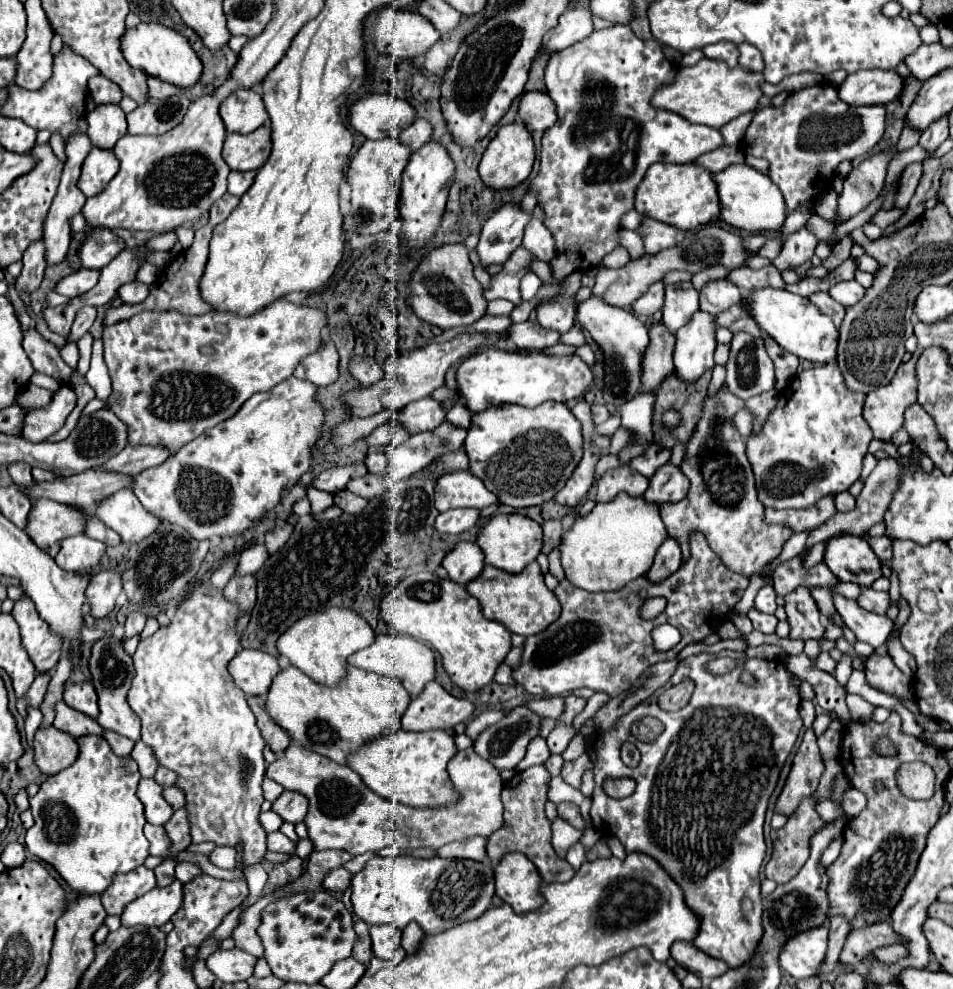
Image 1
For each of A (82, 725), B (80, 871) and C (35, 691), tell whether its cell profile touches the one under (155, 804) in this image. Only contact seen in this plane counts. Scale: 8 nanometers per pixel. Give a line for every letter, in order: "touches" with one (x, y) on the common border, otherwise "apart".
A: apart
B: touches (139, 799)
C: apart

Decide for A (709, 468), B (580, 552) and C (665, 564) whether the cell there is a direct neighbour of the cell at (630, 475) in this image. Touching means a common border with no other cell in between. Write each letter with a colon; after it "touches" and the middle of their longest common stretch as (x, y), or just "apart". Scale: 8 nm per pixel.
A: apart
B: touches (618, 494)
C: apart

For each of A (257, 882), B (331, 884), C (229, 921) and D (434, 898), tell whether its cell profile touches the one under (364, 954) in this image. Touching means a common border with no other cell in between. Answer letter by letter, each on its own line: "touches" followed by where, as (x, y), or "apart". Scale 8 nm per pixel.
A: apart
B: apart
C: apart
D: touches (364, 921)

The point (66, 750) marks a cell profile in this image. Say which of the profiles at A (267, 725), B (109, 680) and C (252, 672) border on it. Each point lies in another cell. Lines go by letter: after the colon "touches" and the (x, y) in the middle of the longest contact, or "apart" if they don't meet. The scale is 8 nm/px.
A: apart
B: apart
C: apart

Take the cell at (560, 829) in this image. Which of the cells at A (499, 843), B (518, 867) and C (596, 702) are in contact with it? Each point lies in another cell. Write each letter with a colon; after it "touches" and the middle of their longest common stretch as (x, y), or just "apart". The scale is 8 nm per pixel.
A: touches (551, 843)
B: apart
C: apart

